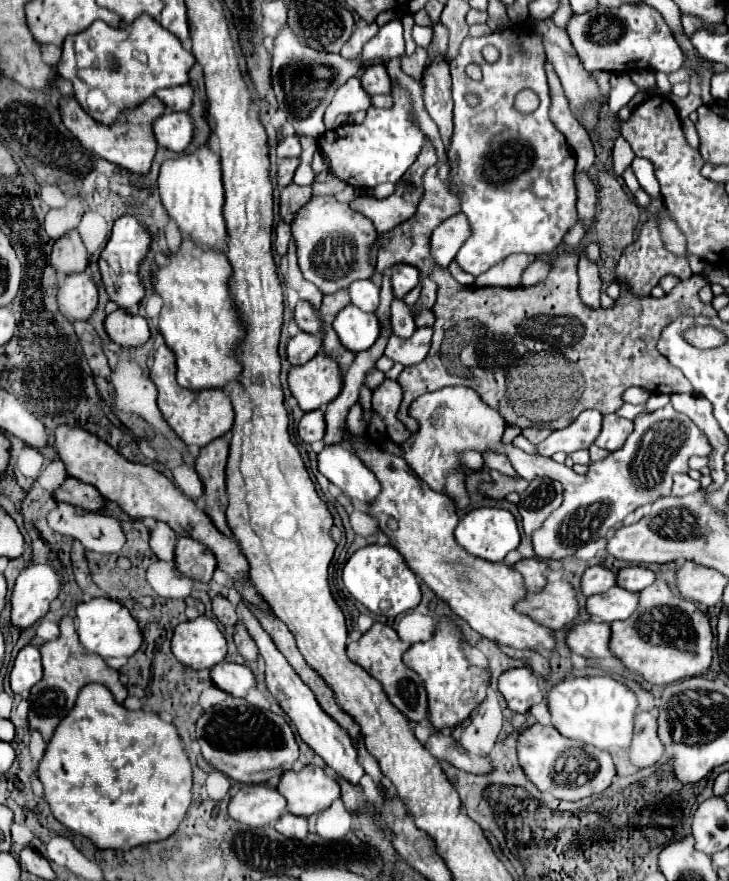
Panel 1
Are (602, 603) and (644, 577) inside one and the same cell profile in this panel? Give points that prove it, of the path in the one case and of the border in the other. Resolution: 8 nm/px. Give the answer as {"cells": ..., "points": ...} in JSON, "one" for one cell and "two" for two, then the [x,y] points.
{"cells":"two","points":[[617,585],[620,586],[620,588],[624,588],[624,590],[629,590],[630,592],[638,593]]}

